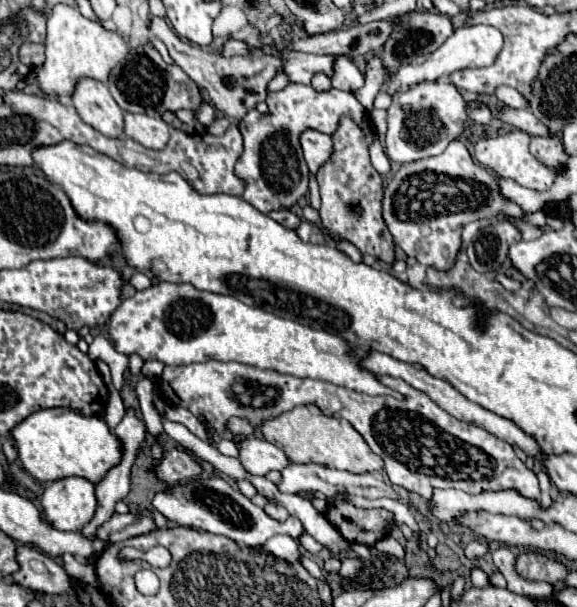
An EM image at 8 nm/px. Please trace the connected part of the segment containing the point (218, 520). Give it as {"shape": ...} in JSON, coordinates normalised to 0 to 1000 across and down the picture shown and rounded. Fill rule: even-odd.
{"shape":[[[380,784],[341,787],[324,797],[307,797],[293,811],[276,811],[265,820],[262,834],[296,860],[307,860],[310,867],[355,873],[366,880],[386,880],[421,900],[449,900],[480,880],[497,880],[504,886],[522,886],[529,880],[529,870],[518,853],[501,850],[494,860],[484,860],[463,850],[456,837],[442,834],[428,817],[421,817],[411,804],[404,804],[397,794],[390,794]]]}

